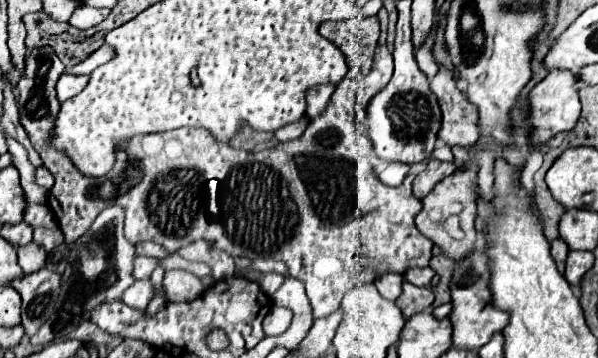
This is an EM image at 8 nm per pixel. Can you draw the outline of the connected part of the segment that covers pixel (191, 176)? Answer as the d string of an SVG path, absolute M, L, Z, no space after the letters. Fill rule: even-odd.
M376 17L326 21L320 25L320 35L330 39L346 55L348 73L332 93L324 115L320 115L320 119L312 119L298 139L276 145L276 159L238 159L240 151L232 149L228 143L216 141L214 135L204 135L204 129L180 127L166 133L136 135L124 141L116 151L116 163L112 171L102 177L80 175L80 171L72 167L72 161L66 155L60 155L60 151L48 147L48 131L52 131L52 123L56 123L56 115L60 111L56 81L64 73L64 65L52 47L32 51L30 57L26 57L24 77L18 81L18 111L20 123L40 153L44 167L56 177L56 183L48 195L48 207L54 211L54 217L66 237L64 243L76 243L76 239L80 239L80 235L90 229L104 207L120 205L124 207L126 215L124 237L132 245L140 241L154 241L170 253L176 253L180 247L196 239L206 239L210 243L216 241L218 249L224 249L232 257L280 259L286 263L288 275L300 279L306 285L306 293L310 295L308 299L314 309L314 319L328 317L332 311L336 311L342 303L342 297L358 283L373 283L378 275L384 273L404 275L410 267L426 267L432 257L434 243L420 235L414 223L414 217L422 207L420 199L412 195L414 171L406 175L400 187L386 187L378 181L372 165L366 159L356 165L356 155L352 151L352 137L356 135L356 77L360 71L365 75L371 71L374 49L380 37L380 23ZM350 221L354 221L354 227L346 227Z

